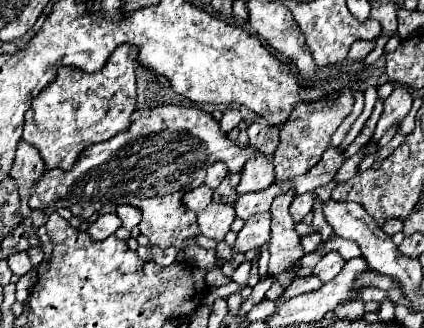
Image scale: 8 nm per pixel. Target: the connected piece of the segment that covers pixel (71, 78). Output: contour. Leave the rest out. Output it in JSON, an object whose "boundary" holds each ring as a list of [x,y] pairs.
{"boundary":[[[119,45],[105,67],[91,75],[75,67],[61,67],[57,77],[33,99],[23,141],[41,153],[47,171],[55,167],[69,171],[85,147],[107,141],[131,125],[131,113],[135,111],[135,55],[133,47]]]}

